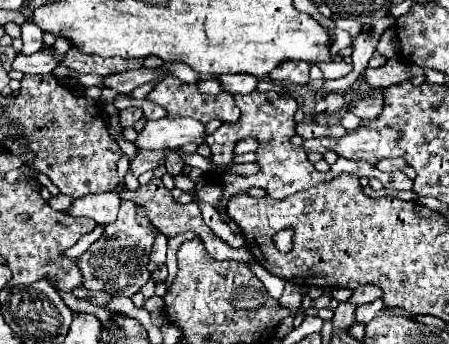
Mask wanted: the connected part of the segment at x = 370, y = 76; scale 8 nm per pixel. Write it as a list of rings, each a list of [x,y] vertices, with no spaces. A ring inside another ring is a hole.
[[[388,60],[380,68],[366,68],[364,78],[370,86],[392,86],[408,80],[412,76],[412,64],[404,64],[402,60]],[[408,74],[410,76],[408,77]]]

